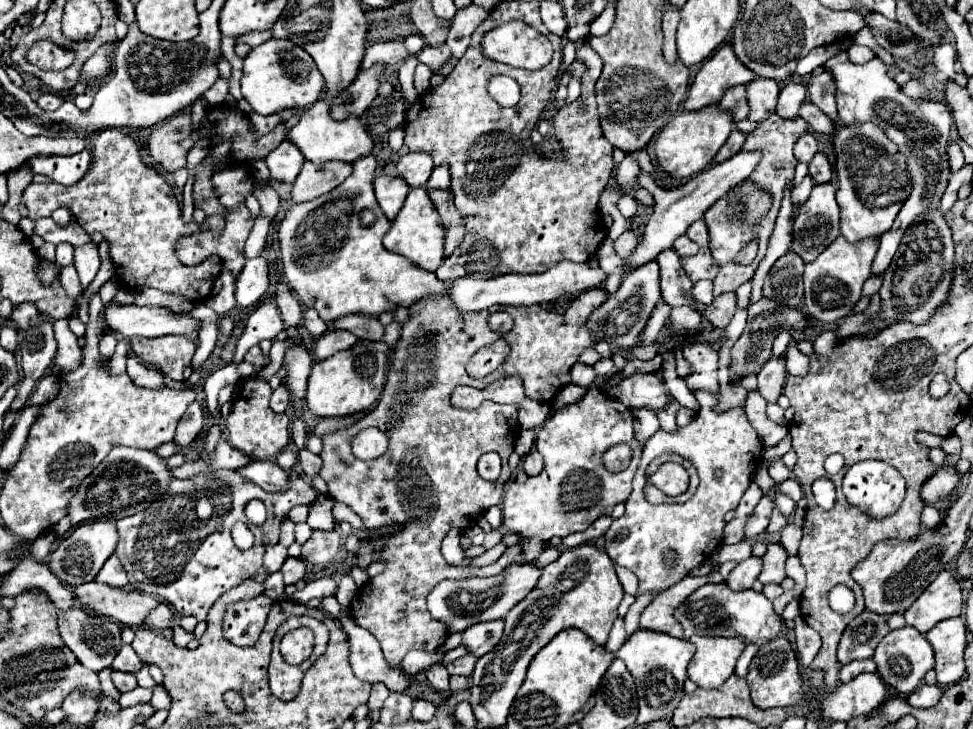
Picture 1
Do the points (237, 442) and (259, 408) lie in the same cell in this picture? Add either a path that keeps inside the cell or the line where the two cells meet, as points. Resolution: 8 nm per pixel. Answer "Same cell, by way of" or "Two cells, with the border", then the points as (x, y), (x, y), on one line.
Same cell, by way of (259, 410)

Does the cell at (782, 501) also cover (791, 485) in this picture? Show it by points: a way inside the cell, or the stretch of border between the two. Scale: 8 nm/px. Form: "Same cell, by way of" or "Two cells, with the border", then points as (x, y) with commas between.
Two cells, with the border (774, 492), (783, 491), (783, 493), (790, 495), (797, 503)

